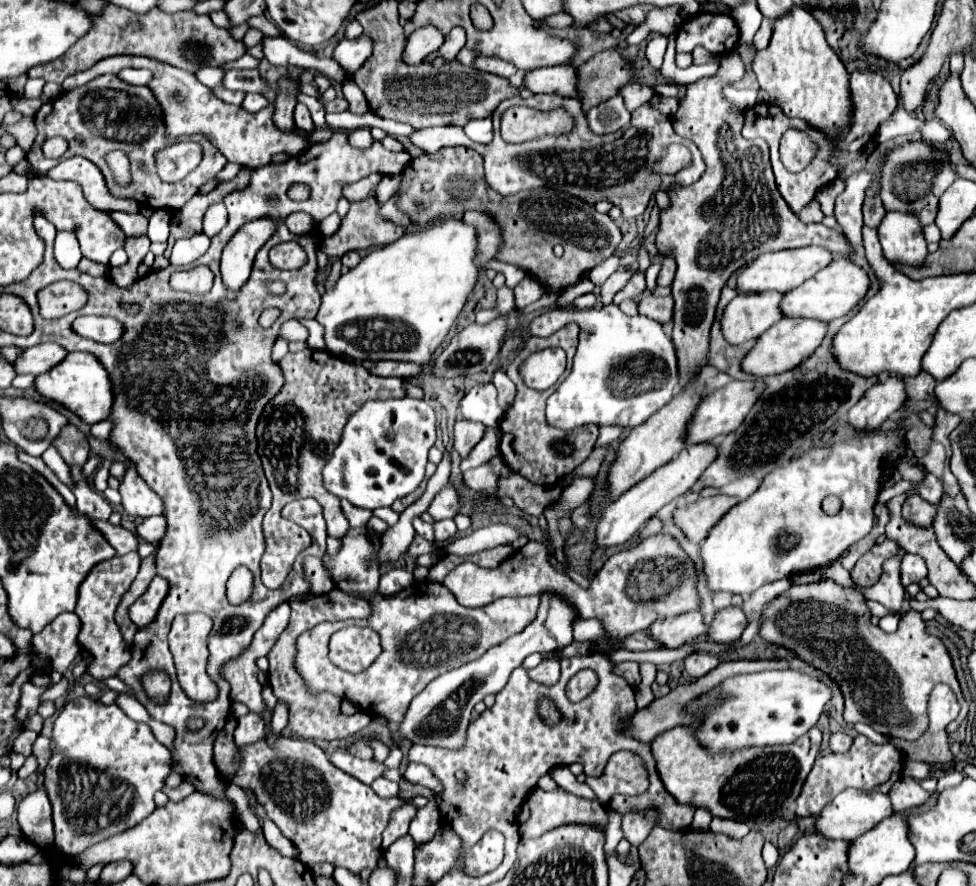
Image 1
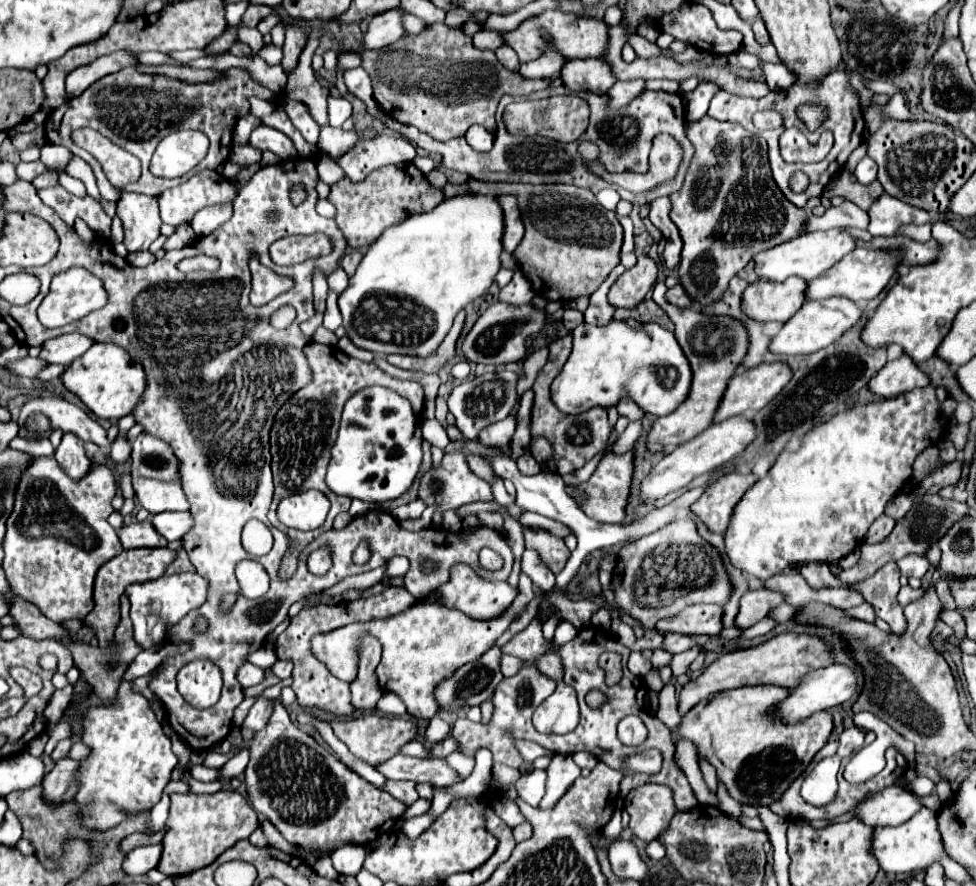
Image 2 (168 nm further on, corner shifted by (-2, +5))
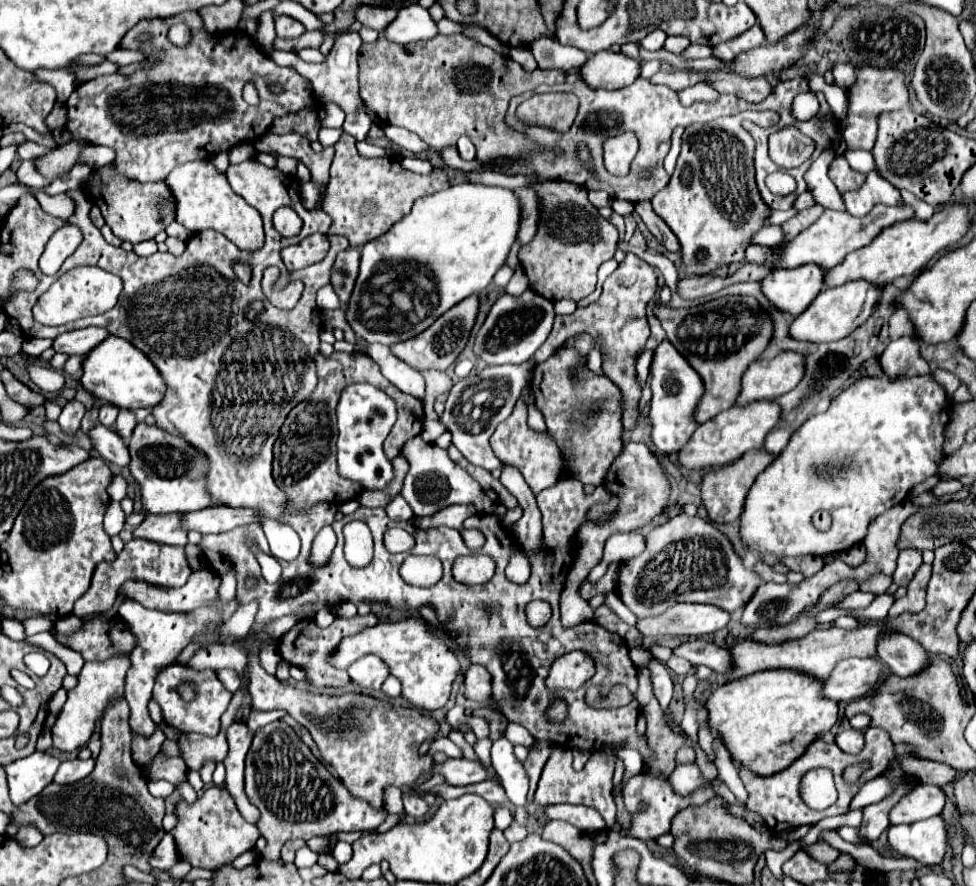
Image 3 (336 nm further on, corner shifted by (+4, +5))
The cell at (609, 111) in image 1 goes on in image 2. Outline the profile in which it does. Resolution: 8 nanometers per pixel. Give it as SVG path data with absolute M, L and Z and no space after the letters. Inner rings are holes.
M632 79L632 81L618 81L610 91L610 107L624 107L628 99L634 99L634 95L640 95L644 91L644 79Z

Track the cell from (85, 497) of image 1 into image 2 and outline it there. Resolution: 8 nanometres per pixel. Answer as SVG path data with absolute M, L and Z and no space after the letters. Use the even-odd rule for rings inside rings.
M64 433L62 443L56 449L56 461L60 467L72 477L80 479L80 475L86 475L86 471L92 467L92 461L86 459L82 439L78 439L74 433Z

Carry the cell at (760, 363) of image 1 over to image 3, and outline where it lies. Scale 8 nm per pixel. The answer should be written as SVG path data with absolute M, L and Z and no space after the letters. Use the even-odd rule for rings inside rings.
M854 281L854 283L844 283L842 287L822 289L818 293L818 297L810 303L810 307L792 321L790 335L796 341L808 341L808 343L838 341L838 339L850 335L856 327L860 327L872 315L878 295L880 295L878 287L874 287L866 281Z

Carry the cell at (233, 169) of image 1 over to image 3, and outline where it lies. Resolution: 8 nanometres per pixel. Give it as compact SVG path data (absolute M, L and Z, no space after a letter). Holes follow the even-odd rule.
M240 143L230 149L230 163L242 163L246 159L252 159L254 145L252 143Z

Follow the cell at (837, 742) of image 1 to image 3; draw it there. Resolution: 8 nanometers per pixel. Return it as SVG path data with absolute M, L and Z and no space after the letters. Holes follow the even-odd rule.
M846 729L842 733L836 735L836 745L844 751L844 753L860 753L864 747L864 731L858 729Z

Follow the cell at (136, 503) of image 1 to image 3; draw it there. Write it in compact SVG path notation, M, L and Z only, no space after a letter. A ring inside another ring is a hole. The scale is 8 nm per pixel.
M138 423L130 443L130 473L140 485L142 493L142 507L148 513L154 515L166 515L166 513L186 513L186 511L198 511L210 505L210 497L204 489L204 471L206 471L206 459L192 447L188 447L186 441L180 437L172 437L170 433Z

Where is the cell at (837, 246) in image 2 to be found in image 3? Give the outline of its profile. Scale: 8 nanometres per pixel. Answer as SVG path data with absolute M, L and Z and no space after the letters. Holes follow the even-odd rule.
M876 205L870 215L866 217L852 217L846 211L830 211L826 209L816 223L812 223L808 229L804 229L800 235L792 237L784 247L778 247L782 253L776 255L770 245L750 245L746 249L746 261L750 263L764 263L772 271L778 269L794 269L806 263L816 263L822 269L830 269L838 265L848 253L862 249L872 243L872 239L884 229L890 227L898 221L906 221L912 217L912 207L902 205L902 207L888 207L888 205Z

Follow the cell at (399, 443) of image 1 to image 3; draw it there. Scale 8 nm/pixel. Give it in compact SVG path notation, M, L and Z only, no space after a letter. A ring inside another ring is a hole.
M360 383L348 385L336 407L338 415L338 475L358 483L366 491L380 491L394 479L394 469L390 459L384 455L382 443L388 437L392 425L396 423L398 409L392 397L374 385Z

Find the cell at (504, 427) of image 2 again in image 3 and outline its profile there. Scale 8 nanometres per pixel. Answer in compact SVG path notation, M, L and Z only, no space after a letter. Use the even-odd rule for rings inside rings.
M520 399L512 411L512 415L502 421L492 439L490 439L490 445L496 453L496 457L502 461L502 463L510 463L510 465L516 465L520 473L524 475L524 481L528 483L528 487L534 491L534 493L540 493L542 489L546 487L552 487L562 475L564 475L564 467L562 467L562 457L560 457L560 451L558 451L558 445L554 443L554 439L548 435L548 433L536 433L532 431L528 425L526 425L526 405L524 401Z

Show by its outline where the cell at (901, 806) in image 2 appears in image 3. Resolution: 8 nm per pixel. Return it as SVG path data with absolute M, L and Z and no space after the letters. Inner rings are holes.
M918 785L914 787L892 811L888 813L888 819L892 825L896 823L914 823L920 819L934 817L944 807L944 791L936 785Z

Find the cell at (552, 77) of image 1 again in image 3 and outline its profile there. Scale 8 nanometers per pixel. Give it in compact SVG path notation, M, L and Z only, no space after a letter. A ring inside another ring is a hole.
M600 51L588 57L580 67L580 79L588 87L596 89L620 89L636 81L640 73L640 61L622 53Z

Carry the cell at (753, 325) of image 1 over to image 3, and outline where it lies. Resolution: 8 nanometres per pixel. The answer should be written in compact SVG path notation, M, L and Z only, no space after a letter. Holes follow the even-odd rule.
M812 263L792 271L772 271L760 281L762 293L778 311L800 315L820 293L824 273L824 269L820 271L820 267Z

